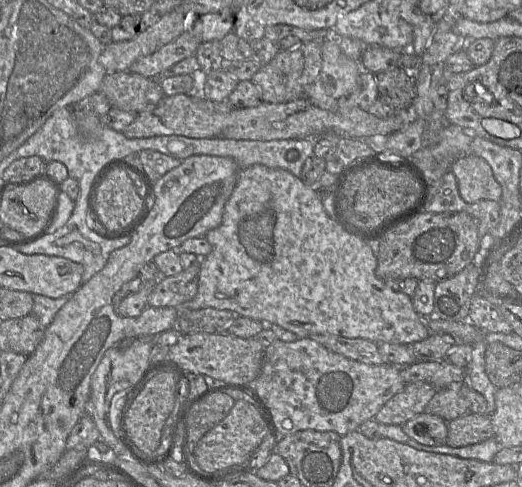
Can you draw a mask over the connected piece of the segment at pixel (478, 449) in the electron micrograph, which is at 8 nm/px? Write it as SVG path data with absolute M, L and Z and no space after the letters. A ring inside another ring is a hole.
M495 437L486 439L477 444L459 448L453 448L445 444L441 446L427 446L411 438L408 439L406 445L423 452L451 455L458 458L475 459L483 462L493 462L495 455L501 448Z

